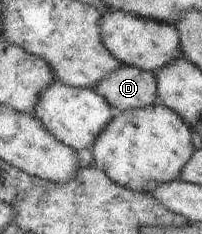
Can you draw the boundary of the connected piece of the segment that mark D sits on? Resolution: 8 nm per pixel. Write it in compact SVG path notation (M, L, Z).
M120 64L120 67L101 79L94 87L117 112L154 105L158 84L154 73Z

